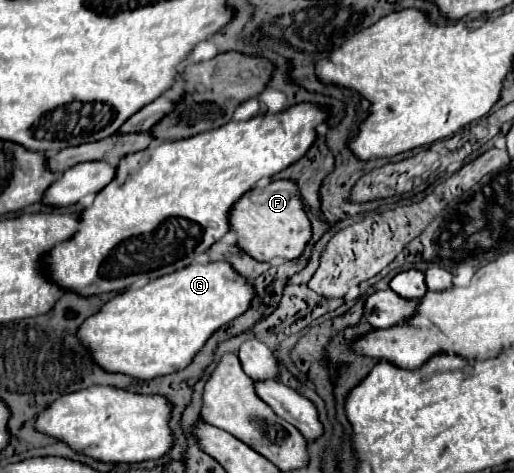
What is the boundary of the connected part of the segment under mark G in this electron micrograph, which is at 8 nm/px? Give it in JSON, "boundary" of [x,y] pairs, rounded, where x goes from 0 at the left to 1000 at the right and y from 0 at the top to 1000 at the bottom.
{"boundary":[[[377,556],[272,611],[230,619],[152,691],[152,721],[198,784],[292,805],[362,776],[420,696],[479,658],[486,628],[490,603],[463,590],[440,556]]]}

